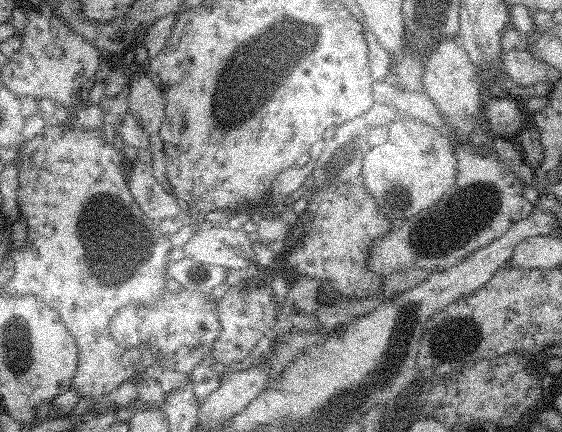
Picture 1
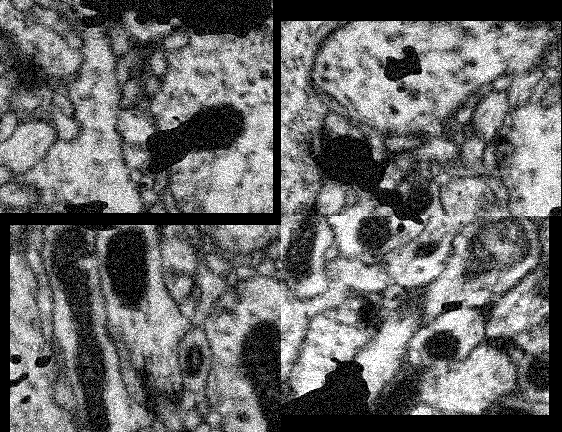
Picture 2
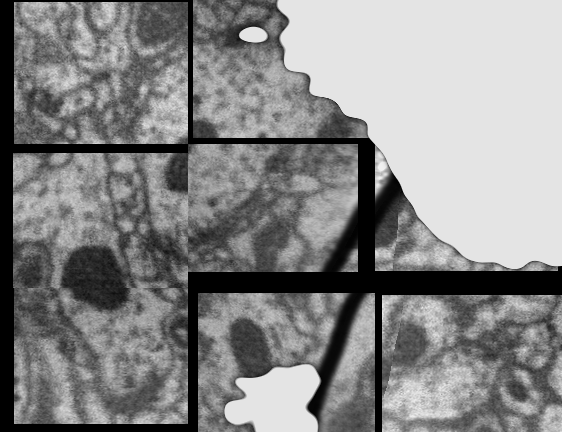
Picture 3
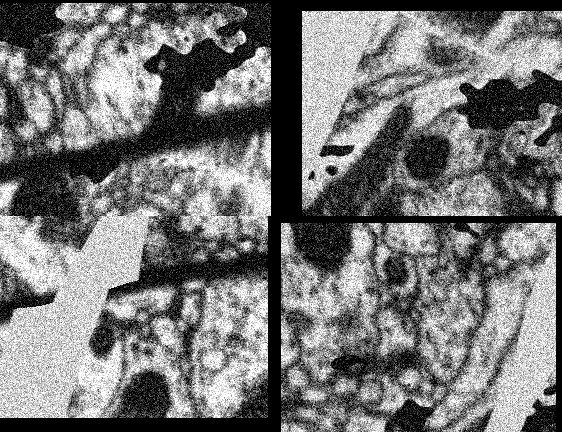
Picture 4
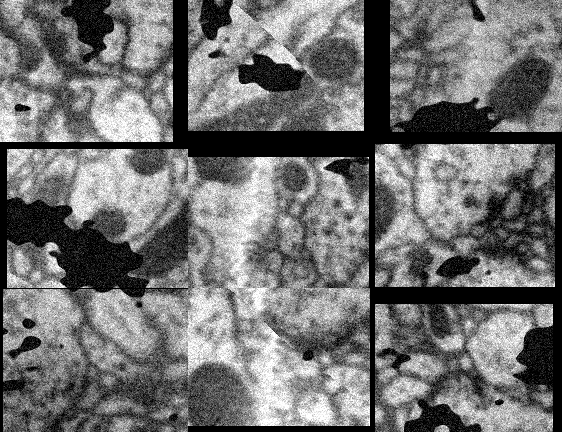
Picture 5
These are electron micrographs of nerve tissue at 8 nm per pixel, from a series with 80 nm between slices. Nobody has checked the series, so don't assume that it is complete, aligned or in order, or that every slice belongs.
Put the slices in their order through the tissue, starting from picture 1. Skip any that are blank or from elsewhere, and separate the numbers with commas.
1, 4, 5, 3, 2

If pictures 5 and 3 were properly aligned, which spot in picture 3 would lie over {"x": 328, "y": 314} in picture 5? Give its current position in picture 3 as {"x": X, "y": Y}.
{"x": 188, "y": 209}

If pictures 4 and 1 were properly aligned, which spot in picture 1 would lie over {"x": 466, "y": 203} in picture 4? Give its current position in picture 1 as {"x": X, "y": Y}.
{"x": 491, "y": 381}

